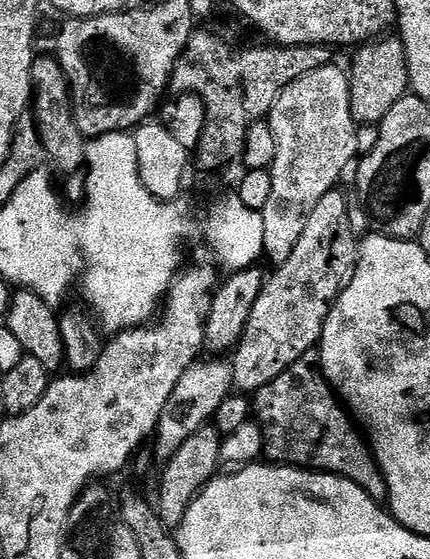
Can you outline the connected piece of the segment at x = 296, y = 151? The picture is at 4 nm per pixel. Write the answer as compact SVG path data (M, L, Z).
M337 67L311 70L311 74L303 74L303 78L295 78L295 82L291 82L281 91L267 117L271 137L271 163L267 171L271 180L271 190L260 213L263 218L263 246L265 247L263 256L266 261L273 260L274 265L287 262L287 258L291 258L291 250L295 250L299 238L303 238L303 226L307 226L307 218L311 210L315 210L319 198L323 198L340 185L337 183L340 182L345 167L349 163L352 165L358 155L359 125L350 110L349 77L344 67Z

